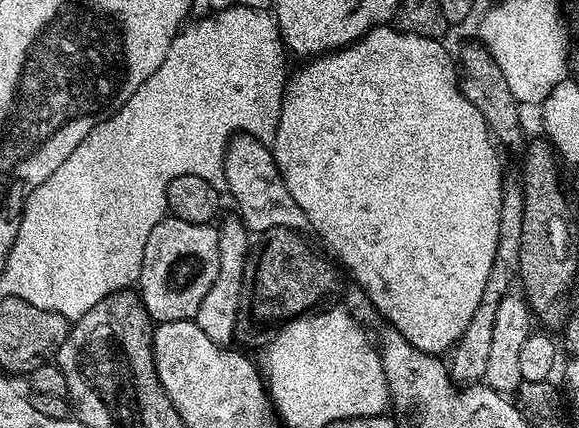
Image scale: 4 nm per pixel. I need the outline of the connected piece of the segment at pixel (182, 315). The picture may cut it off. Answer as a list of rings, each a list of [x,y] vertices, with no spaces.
[[[167,217],[148,233],[148,245],[144,245],[144,261],[136,287],[155,324],[184,321],[193,319],[196,309],[200,309],[200,301],[204,301],[208,289],[212,289],[216,273],[220,273],[217,226]]]

